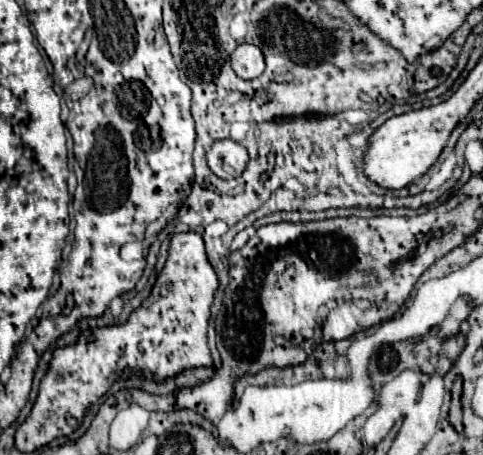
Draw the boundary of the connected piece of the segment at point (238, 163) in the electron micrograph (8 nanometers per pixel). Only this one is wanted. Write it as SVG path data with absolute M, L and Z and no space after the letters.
M232 139L216 141L206 153L206 157L208 157L208 167L220 179L236 179L238 175L242 175L248 163L248 151Z

